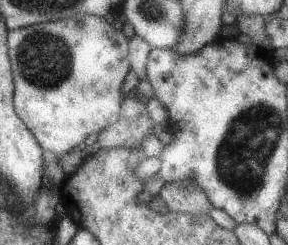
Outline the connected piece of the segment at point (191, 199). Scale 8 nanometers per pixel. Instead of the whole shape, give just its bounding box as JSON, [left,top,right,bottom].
[159,180,216,215]

